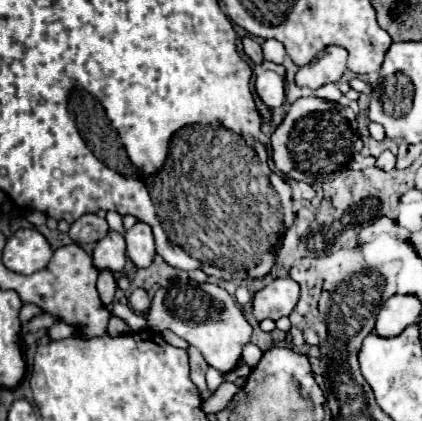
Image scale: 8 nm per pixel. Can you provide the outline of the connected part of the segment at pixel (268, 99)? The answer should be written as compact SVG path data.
M262 71L256 75L256 93L272 109L284 105L284 79L274 71Z

